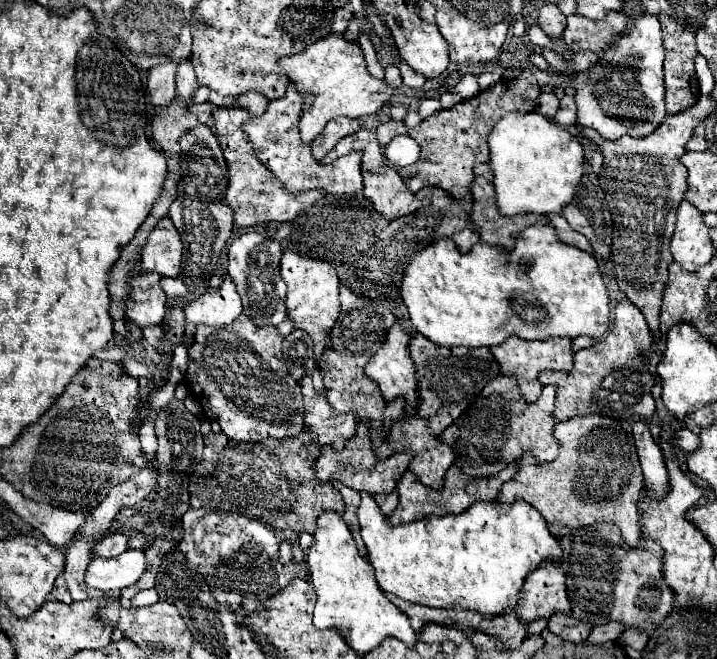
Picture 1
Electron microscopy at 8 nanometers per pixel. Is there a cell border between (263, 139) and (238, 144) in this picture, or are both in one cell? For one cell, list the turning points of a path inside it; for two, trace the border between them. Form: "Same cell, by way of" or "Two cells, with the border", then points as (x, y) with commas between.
Two cells, with the border (252, 117), (243, 128), (246, 132), (246, 137), (249, 137), (250, 141), (253, 142), (259, 160), (266, 167)

